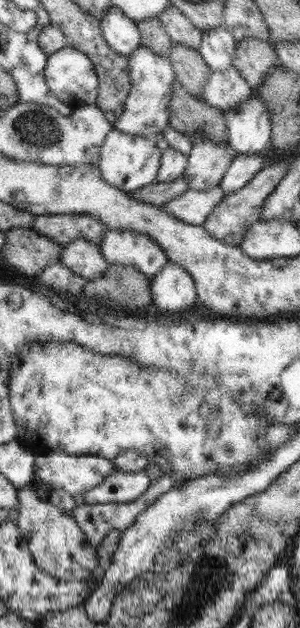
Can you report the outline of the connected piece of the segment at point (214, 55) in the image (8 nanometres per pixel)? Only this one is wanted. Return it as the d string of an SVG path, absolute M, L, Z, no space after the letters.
M221 26L202 33L198 51L210 70L224 71L232 66L236 45L234 36Z

